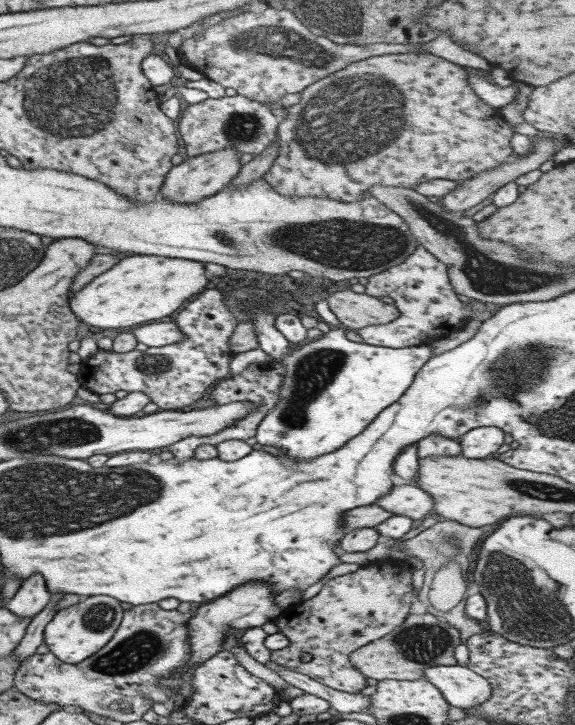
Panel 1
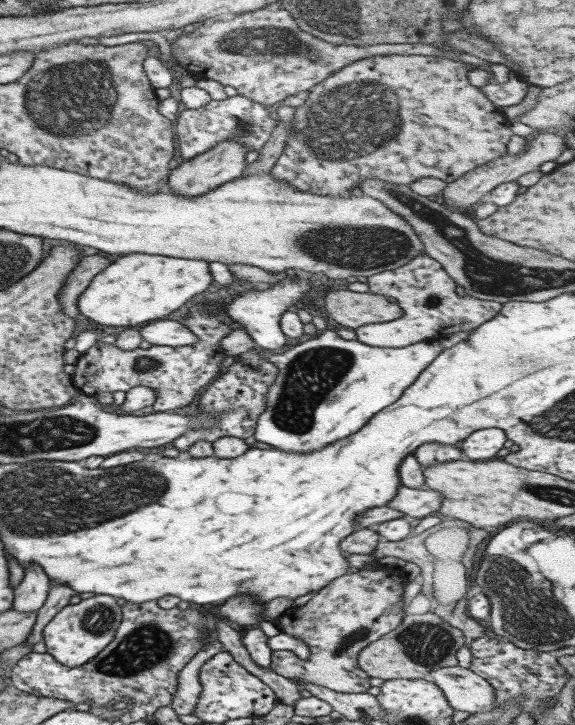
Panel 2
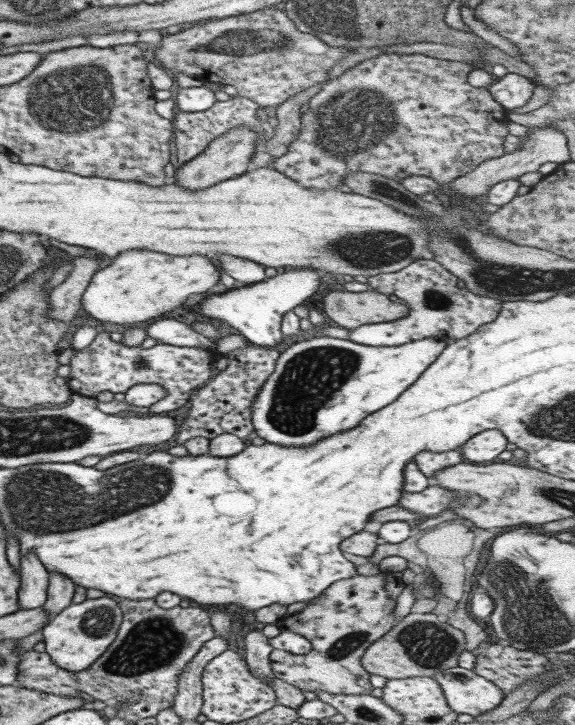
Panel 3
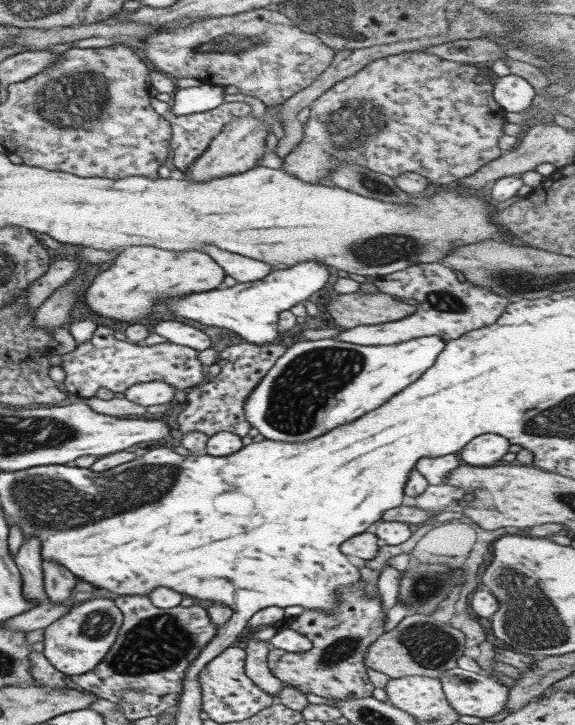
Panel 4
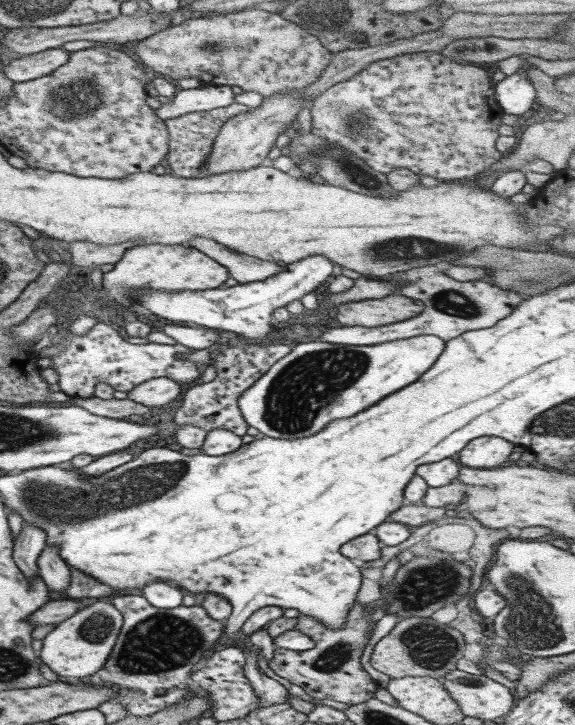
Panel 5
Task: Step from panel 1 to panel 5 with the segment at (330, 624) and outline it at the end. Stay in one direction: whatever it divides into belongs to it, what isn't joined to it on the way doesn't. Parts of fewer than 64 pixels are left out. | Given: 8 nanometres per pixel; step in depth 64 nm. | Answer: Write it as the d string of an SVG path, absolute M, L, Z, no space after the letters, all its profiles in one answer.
M354 601L351 610L347 612L346 626L342 630L322 628L315 618L299 614L297 625L293 630L304 632L309 636L315 642L314 648L301 652L274 648L273 658L269 660L268 667L275 675L299 686L313 699L333 700L352 706L374 698L376 685L363 670L359 661L373 628L373 622L370 620L373 611L374 604L359 605Z

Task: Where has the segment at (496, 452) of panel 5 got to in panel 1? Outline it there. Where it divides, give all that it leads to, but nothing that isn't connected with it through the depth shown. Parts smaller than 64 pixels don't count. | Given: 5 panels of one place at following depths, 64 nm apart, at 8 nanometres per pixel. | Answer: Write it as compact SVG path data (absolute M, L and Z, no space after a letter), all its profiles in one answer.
M485 426L473 428L461 436L460 454L468 459L483 459L503 444L505 434L499 428Z

